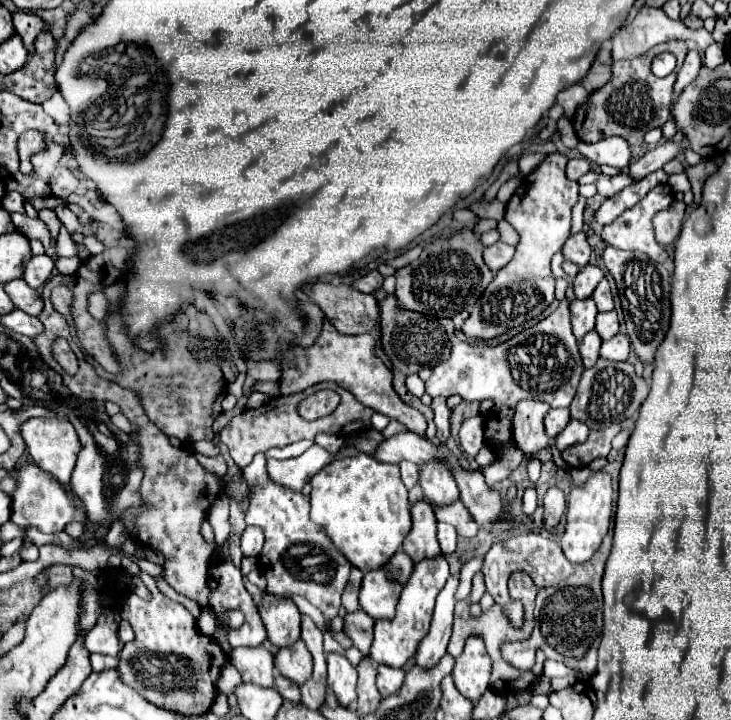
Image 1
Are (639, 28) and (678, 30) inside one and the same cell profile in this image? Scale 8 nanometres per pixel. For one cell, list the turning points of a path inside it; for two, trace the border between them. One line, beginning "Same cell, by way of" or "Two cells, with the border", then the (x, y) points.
Same cell, by way of (657, 21)

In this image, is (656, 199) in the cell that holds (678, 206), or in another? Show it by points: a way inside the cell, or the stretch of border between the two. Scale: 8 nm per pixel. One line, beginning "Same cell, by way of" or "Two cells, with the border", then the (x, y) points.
Two cells, with the border (657, 241), (655, 231), (653, 230), (653, 216), (656, 216), (657, 212), (660, 212), (662, 209), (669, 207), (675, 200)

